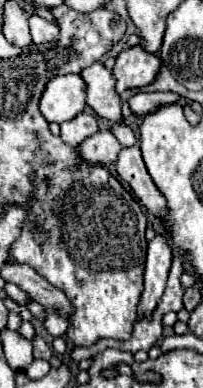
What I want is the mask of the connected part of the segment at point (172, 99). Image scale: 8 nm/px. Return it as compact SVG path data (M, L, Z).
M137 92L135 96L129 98L133 114L141 114L141 116L155 112L161 106L177 104L177 102L181 102L181 96L175 92Z

